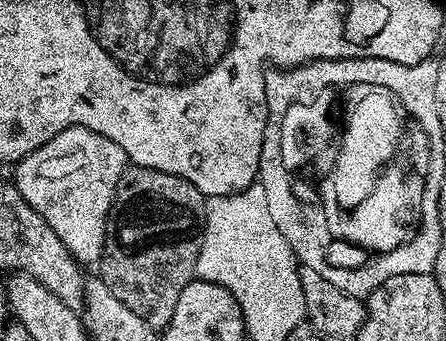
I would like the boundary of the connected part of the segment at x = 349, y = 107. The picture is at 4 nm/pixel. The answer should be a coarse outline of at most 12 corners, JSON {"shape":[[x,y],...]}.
{"shape":[[368,83],[342,95],[332,189],[360,201],[388,164],[394,92]]}

